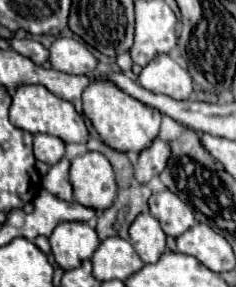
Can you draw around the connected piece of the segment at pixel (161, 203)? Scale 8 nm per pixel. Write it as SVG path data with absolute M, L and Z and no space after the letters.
M169 190L161 194L153 194L149 198L149 208L151 208L151 214L159 220L167 236L179 238L195 224L191 208L187 208L187 204L183 204L183 200L179 200L179 196L175 196Z

